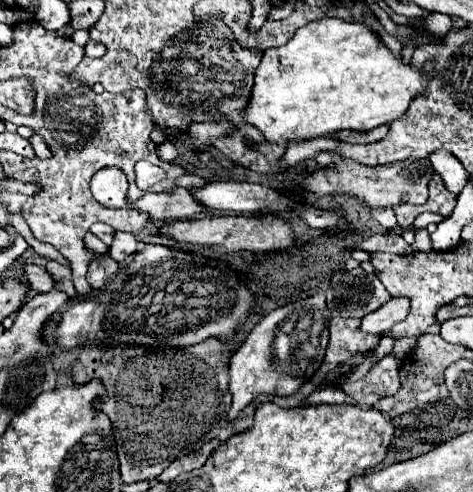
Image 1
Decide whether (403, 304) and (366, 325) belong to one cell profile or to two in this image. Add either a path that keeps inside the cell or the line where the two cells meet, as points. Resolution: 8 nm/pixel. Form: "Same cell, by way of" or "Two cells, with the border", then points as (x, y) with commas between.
Same cell, by way of (384, 313)

